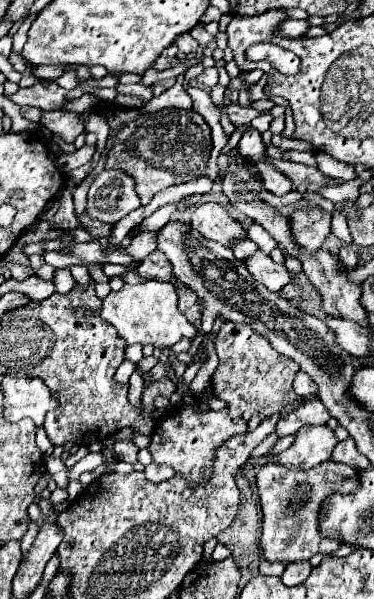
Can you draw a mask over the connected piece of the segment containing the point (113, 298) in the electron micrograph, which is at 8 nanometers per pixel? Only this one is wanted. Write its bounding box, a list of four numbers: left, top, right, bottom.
[85,280,197,348]

